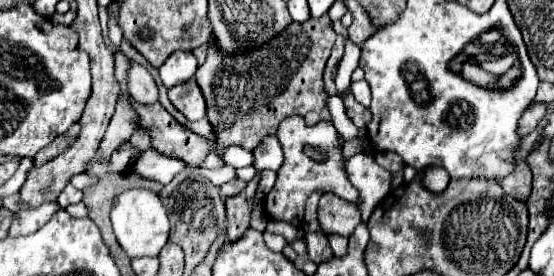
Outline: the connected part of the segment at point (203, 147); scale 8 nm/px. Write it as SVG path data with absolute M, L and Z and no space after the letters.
M132 102L132 108L138 116L138 126L144 128L150 136L150 146L170 158L186 162L186 166L196 166L210 152L212 140L204 140L198 134L192 134L188 128L180 126L162 104L138 104Z

